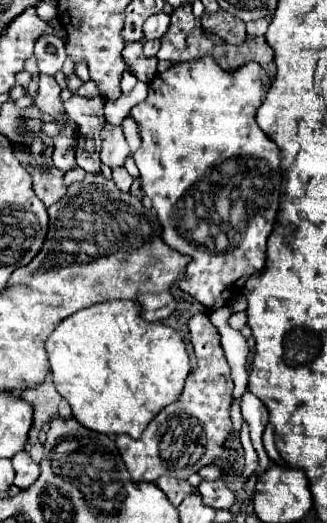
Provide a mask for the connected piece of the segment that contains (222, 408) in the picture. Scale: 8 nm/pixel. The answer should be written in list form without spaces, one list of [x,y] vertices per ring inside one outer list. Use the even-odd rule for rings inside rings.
[[[197,314],[189,320],[191,344],[199,360],[197,370],[193,370],[185,382],[185,388],[173,404],[165,406],[145,428],[139,440],[127,434],[117,436],[117,448],[121,458],[135,482],[155,482],[163,474],[173,474],[175,478],[187,478],[201,466],[213,464],[223,450],[223,442],[231,432],[229,408],[233,402],[233,380],[229,364],[225,362],[225,352],[221,350],[221,334],[211,324],[207,314]]]

